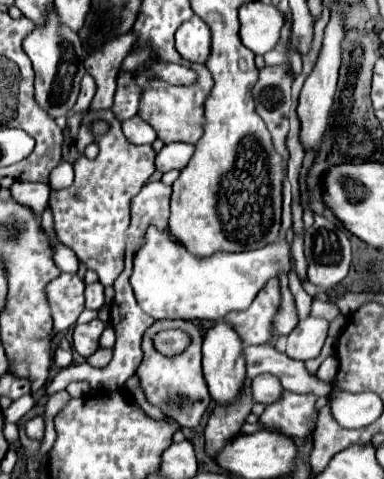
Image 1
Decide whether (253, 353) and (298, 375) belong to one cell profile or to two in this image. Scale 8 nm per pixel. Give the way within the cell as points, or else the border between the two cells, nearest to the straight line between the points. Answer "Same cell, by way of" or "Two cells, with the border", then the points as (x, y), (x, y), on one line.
Same cell, by way of (274, 356)

